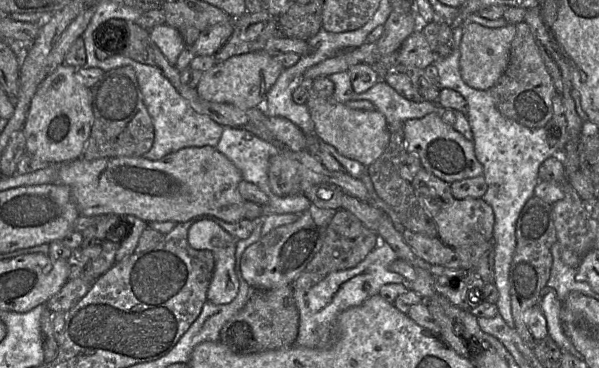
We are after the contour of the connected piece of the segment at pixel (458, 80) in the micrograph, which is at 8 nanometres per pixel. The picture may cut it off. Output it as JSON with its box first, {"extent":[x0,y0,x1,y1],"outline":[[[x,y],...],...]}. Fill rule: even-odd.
{"extent":[436,25,558,329],"outline":[[[463,25],[452,29],[453,49],[449,56],[436,60],[441,88],[450,88],[460,93],[468,105],[467,120],[473,134],[475,156],[483,167],[487,190],[482,196],[492,209],[494,216],[494,284],[498,290],[495,305],[506,324],[514,329],[509,294],[509,269],[516,247],[515,228],[519,214],[525,203],[534,196],[534,188],[540,181],[538,170],[549,157],[558,155],[547,141],[546,129],[530,129],[504,117],[496,108],[488,90],[478,90],[468,86],[460,74],[460,42]]]}

